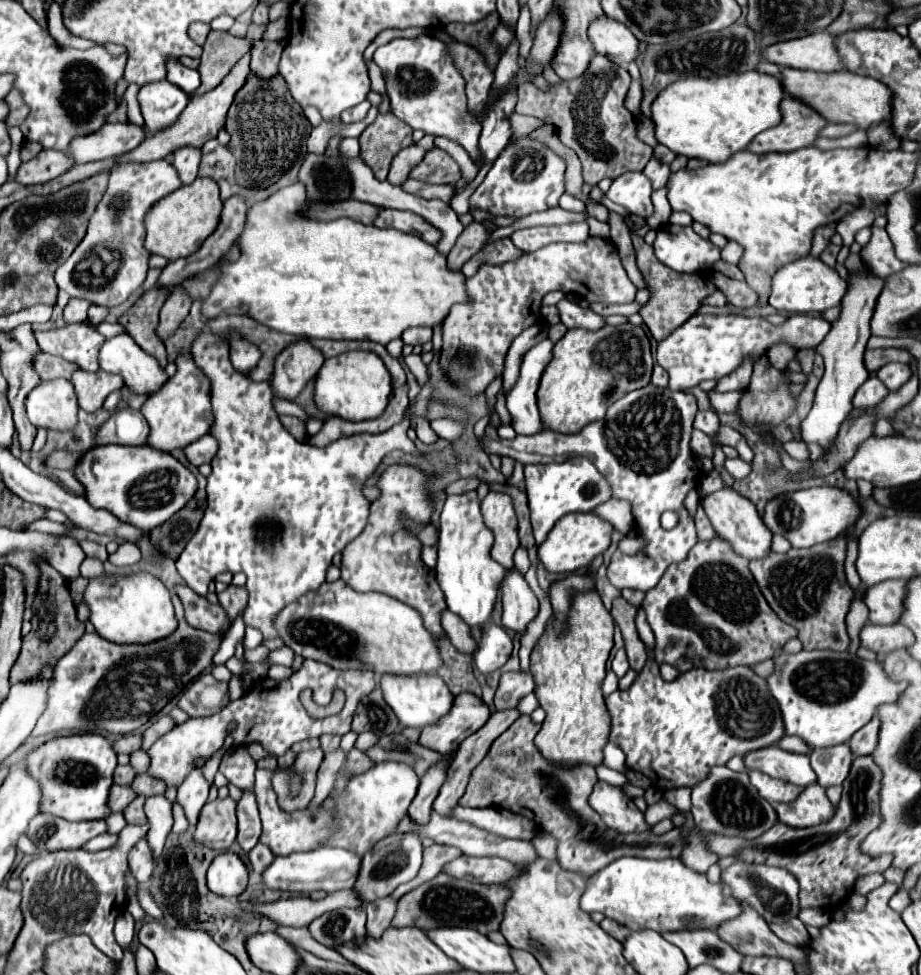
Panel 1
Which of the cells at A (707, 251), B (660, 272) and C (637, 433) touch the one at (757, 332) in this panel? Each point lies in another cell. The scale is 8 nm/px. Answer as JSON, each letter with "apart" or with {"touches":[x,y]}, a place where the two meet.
{"A":"apart","B":{"touches":[677,327]},"C":{"touches":[676,390]}}

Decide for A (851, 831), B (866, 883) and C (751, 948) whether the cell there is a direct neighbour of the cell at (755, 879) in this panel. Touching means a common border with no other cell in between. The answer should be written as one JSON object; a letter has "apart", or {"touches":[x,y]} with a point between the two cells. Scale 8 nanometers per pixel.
{"A":{"touches":[781,868]},"B":"apart","C":{"touches":[756,911]}}

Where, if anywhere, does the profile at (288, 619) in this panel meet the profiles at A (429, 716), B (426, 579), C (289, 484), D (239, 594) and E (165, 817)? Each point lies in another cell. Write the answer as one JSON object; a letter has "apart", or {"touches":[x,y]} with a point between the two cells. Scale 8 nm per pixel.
{"A":{"touches":[407,674]},"B":{"touches":[397,600]},"C":{"touches":[288,604]},"D":"apart","E":"apart"}

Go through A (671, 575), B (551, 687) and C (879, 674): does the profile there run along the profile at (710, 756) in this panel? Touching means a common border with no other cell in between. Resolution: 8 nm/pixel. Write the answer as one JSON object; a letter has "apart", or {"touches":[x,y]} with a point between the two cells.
{"A":{"touches":[715,669]},"B":{"touches":[610,717]},"C":{"touches":[778,705]}}

